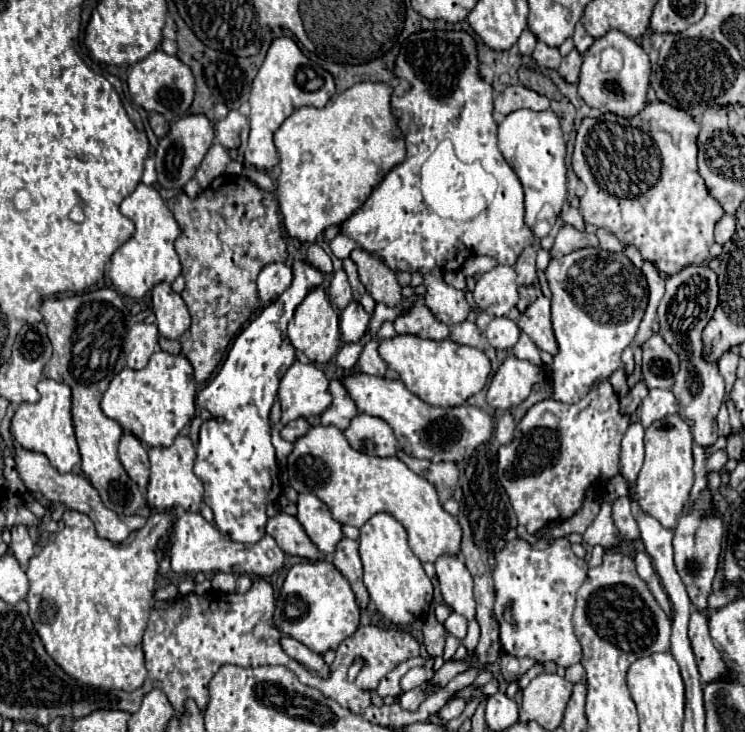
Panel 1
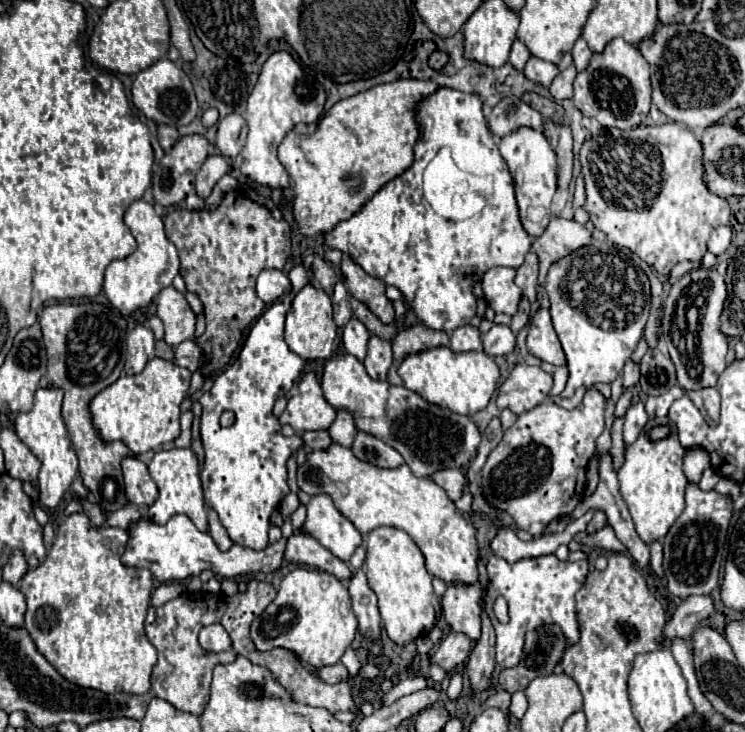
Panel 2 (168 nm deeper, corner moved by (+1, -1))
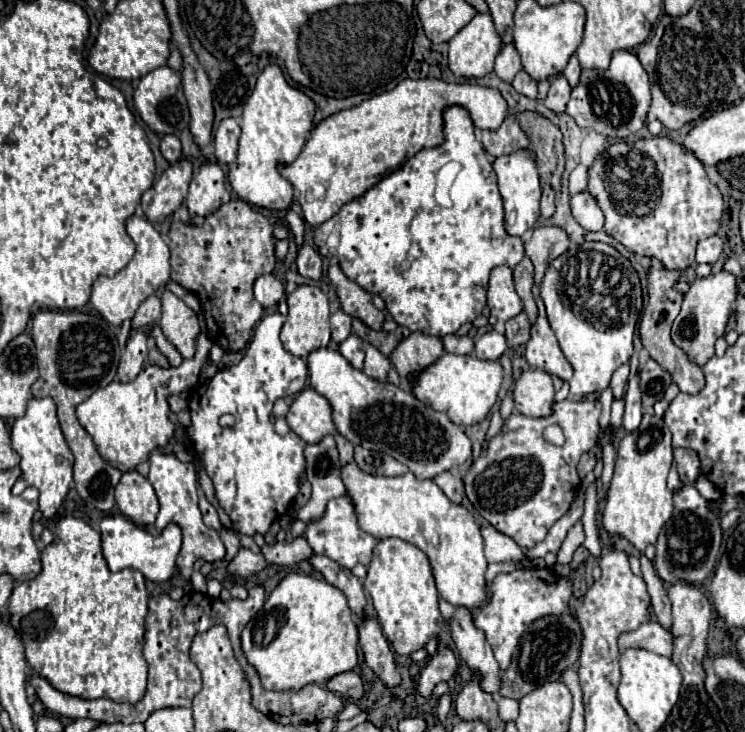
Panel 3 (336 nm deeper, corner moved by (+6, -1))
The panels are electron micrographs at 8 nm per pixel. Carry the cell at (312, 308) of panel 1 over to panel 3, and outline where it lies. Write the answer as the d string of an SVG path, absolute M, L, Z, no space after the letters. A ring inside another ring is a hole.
M297 286L295 292L291 292L287 296L287 304L289 304L289 314L287 314L287 320L281 328L283 348L299 358L309 356L309 352L313 352L317 348L325 348L331 338L331 328L329 328L329 314L331 312L329 312L327 296L321 292L321 288Z

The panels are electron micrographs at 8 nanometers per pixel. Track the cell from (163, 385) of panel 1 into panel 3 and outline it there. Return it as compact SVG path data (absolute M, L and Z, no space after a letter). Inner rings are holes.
M203 330L197 340L197 350L193 358L187 358L177 368L161 368L161 366L145 366L133 382L111 382L105 388L93 392L85 402L77 406L77 418L81 426L93 438L99 454L111 462L121 472L133 470L139 462L145 462L149 452L159 446L165 446L173 436L175 424L171 422L169 396L181 394L197 384L197 376L205 364L207 352L211 348L211 340Z

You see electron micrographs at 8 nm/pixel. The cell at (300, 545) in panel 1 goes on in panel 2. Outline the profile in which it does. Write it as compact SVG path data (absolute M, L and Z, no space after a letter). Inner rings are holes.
M294 532L288 540L284 558L288 562L296 562L296 564L306 564L312 568L318 568L322 572L328 572L332 576L336 576L338 580L346 582L352 578L352 570L348 568L346 562L338 560L328 548L324 548L318 540L314 540L310 534L300 534Z

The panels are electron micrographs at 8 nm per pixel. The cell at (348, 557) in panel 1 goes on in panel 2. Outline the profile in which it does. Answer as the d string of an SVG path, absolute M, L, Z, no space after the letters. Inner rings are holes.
M358 570L348 580L348 590L350 590L350 598L352 598L352 610L360 624L360 634L368 640L378 640L380 630L382 630L380 614L378 614L378 606L376 606L376 594L370 590L364 570Z

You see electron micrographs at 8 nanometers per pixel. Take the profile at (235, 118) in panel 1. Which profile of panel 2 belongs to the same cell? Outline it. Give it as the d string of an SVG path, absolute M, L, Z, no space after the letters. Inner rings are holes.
M230 114L230 116L226 116L218 122L216 146L222 152L222 156L228 156L228 158L238 156L238 152L242 150L242 146L238 142L242 126L244 126L244 118L238 116L238 114Z

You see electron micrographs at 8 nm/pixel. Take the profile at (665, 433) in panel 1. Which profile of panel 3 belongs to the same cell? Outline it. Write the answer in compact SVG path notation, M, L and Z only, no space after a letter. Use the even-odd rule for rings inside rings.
M643 414L641 426L625 434L619 442L615 474L607 490L607 504L601 516L603 528L609 534L627 538L639 552L655 544L663 524L673 512L673 492L667 488L667 474L673 464L673 446L669 428L653 414Z

